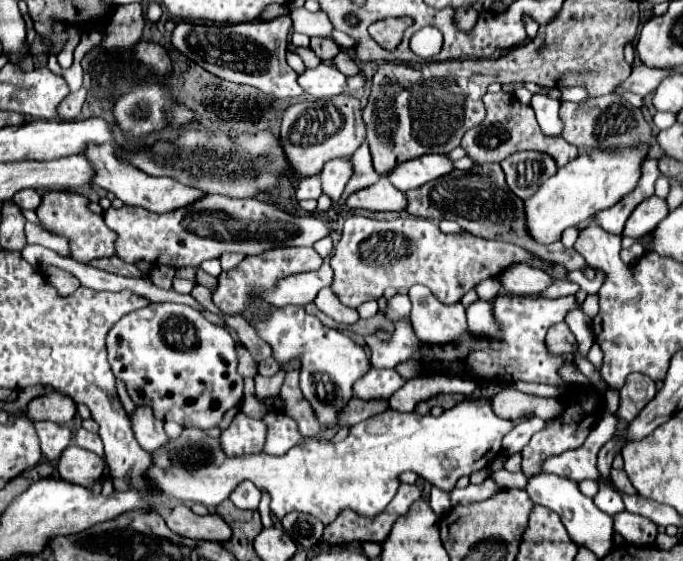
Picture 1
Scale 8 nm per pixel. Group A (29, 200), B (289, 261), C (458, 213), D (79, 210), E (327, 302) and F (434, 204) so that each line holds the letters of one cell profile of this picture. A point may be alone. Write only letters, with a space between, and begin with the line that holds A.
A
B
C F
D
E

